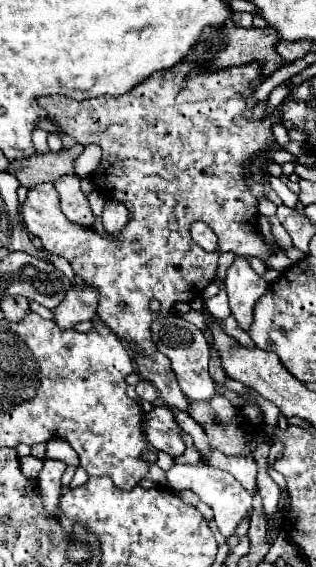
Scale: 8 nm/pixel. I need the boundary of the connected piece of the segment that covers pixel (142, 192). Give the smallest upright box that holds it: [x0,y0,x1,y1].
[21,61,283,353]

